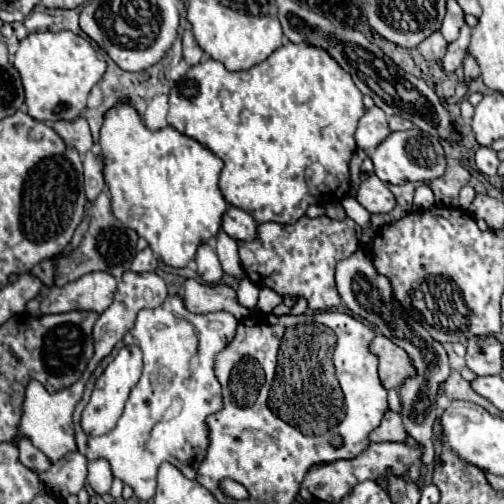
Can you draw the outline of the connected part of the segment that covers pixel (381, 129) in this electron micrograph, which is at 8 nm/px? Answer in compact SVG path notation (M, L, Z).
M372 106L360 118L360 124L356 130L356 144L358 148L372 152L388 134L390 134L390 128L386 122L386 114L378 106Z

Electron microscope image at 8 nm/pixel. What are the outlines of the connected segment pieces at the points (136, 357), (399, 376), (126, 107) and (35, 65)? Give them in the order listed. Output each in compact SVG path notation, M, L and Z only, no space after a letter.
M124 346L118 352L118 356L108 364L108 368L102 372L102 376L96 380L92 398L82 412L82 428L86 434L92 434L92 436L106 434L116 426L124 410L124 404L130 396L130 390L140 380L140 374L142 374L142 350L138 350L138 346Z
M376 334L372 342L372 352L378 354L378 372L386 390L400 388L402 382L406 382L406 378L414 376L414 362L410 362L410 356L400 346L390 342L386 336Z
M120 104L104 116L100 146L104 160L104 178L112 196L112 212L116 218L128 228L136 230L138 236L150 244L150 248L160 260L164 260L166 266L188 266L188 262L194 260L198 246L202 246L202 242L208 244L218 236L218 230L222 228L222 214L228 210L228 202L218 188L222 160L196 140L176 132L170 126L156 132L148 130L130 104Z
M60 30L34 32L26 36L14 56L14 68L22 78L28 114L38 122L54 124L58 120L70 122L82 116L90 90L106 72L106 62L98 60L94 48L84 38L68 30Z

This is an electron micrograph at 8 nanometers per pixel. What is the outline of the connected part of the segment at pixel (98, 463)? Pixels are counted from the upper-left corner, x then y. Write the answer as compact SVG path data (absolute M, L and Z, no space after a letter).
M92 460L88 464L88 484L98 496L110 492L112 470L110 470L110 464L106 460Z

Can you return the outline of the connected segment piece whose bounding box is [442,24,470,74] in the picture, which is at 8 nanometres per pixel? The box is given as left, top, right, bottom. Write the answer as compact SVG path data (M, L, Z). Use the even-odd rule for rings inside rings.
M464 24L464 28L460 30L458 40L454 40L452 44L448 44L448 52L442 58L442 66L444 66L444 70L448 74L452 74L452 72L456 72L456 70L462 68L464 56L468 54L468 44L470 44L470 28Z

